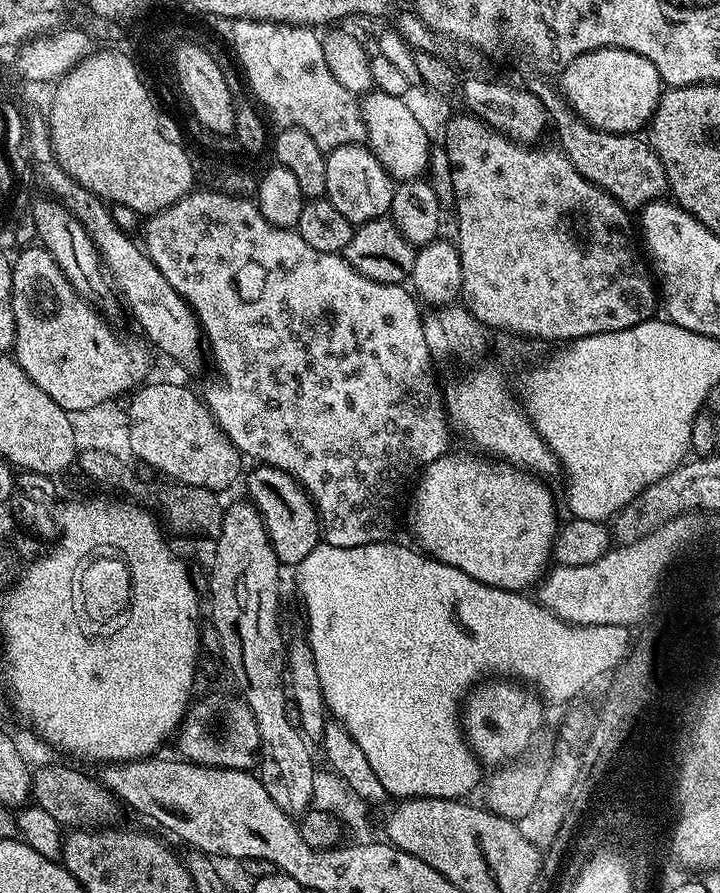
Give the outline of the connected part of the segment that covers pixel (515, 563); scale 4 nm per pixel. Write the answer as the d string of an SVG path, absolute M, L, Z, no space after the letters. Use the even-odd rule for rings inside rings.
M460 452L457 456L445 454L438 457L434 462L430 462L422 469L418 479L414 484L414 491L411 493L412 505L408 508L408 528L412 531L412 536L417 540L419 551L429 555L432 559L442 562L446 566L454 566L462 570L462 574L470 574L483 584L489 584L495 588L504 588L508 592L524 592L528 587L539 585L542 577L549 571L552 560L552 547L556 541L558 523L556 524L556 500L552 497L552 492L547 488L545 481L541 477L514 464L506 464L496 460L489 460L474 454L466 456Z

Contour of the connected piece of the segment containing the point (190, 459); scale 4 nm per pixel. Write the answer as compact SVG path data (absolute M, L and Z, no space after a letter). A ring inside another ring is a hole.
M152 383L135 389L133 400L126 404L133 457L157 468L169 481L223 493L223 488L230 487L240 476L242 453L232 445L197 393L195 396L180 384Z

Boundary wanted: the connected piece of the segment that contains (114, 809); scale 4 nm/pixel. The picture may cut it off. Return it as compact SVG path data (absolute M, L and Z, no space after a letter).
M44 764L33 771L31 799L35 807L46 810L50 818L54 818L68 830L95 830L115 825L119 821L116 819L120 816L120 808L122 809L121 801L110 790L106 790L95 775L87 776L86 773L79 772L76 768L67 768L64 764Z

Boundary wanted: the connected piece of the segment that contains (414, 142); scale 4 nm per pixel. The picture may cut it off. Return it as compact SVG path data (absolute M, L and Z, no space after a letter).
M373 90L361 99L360 109L368 130L367 147L371 148L378 162L382 162L393 181L403 182L423 177L428 171L430 134L422 130L422 125L418 123L418 118L414 118L408 103L401 97Z

